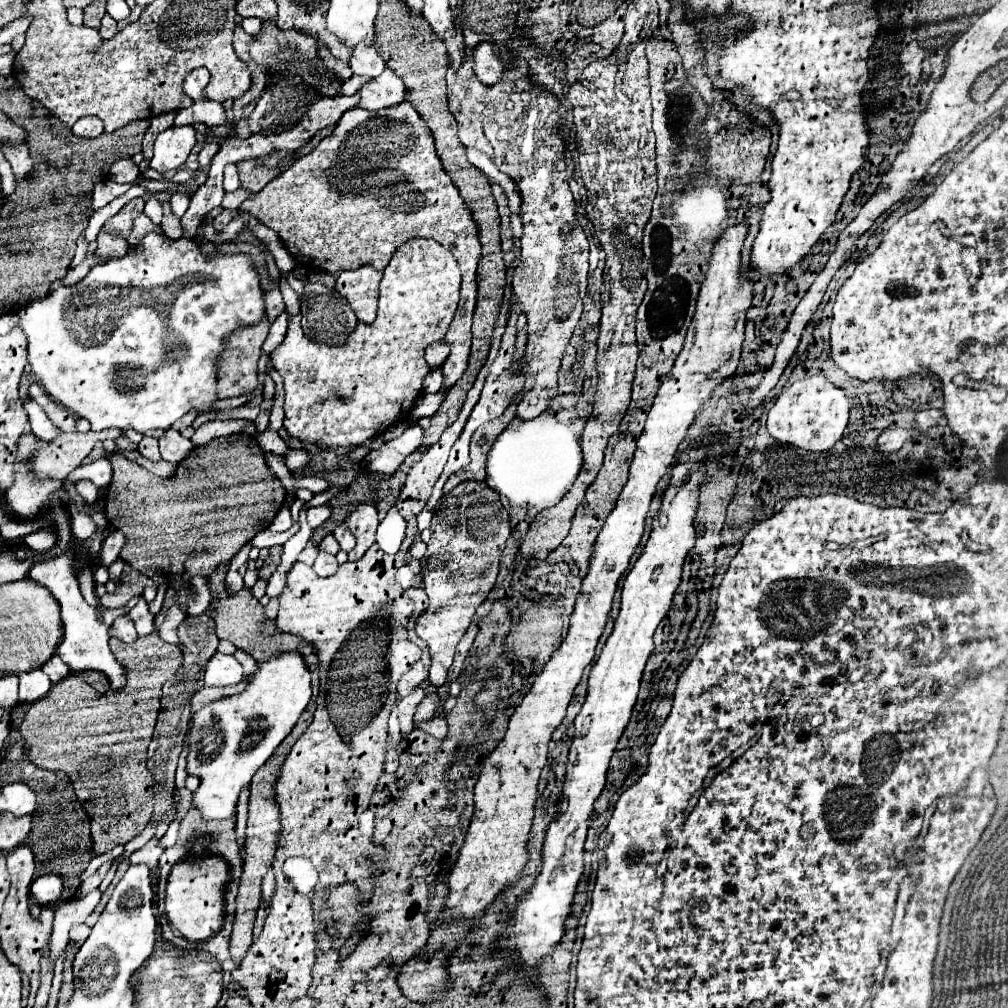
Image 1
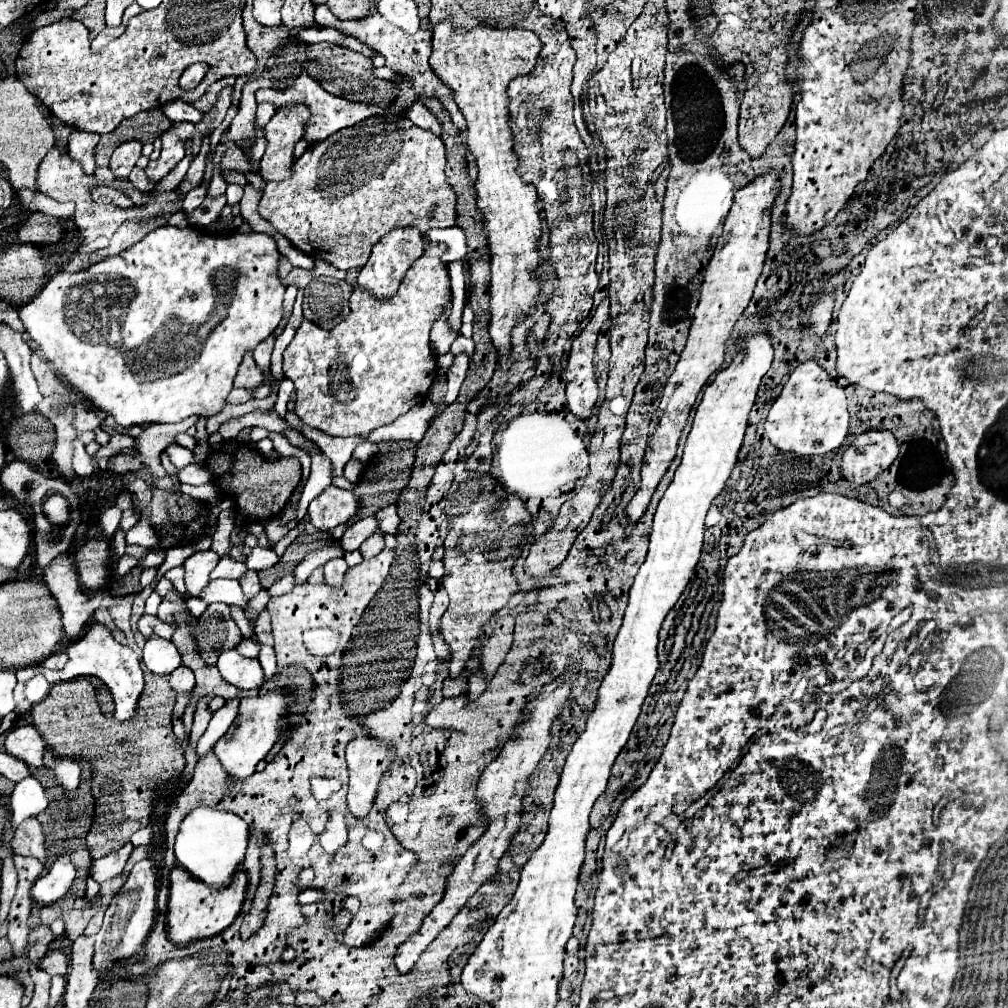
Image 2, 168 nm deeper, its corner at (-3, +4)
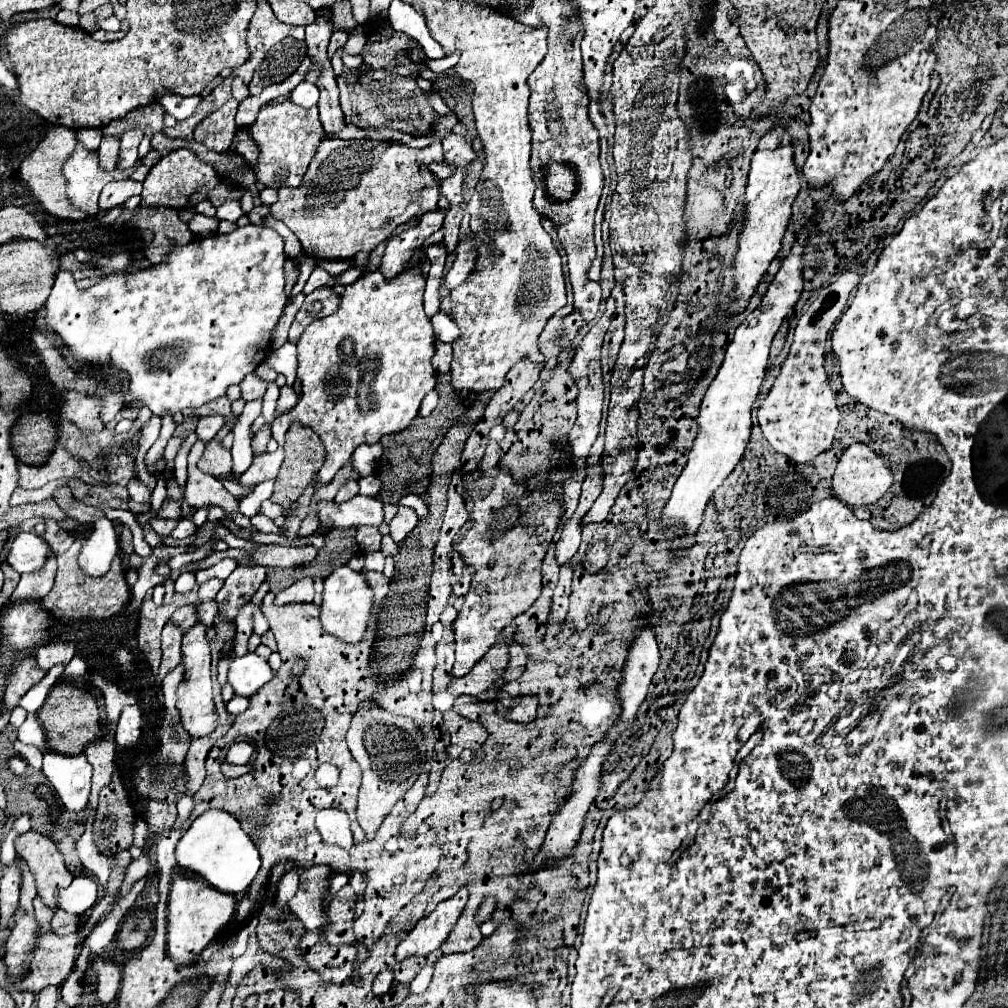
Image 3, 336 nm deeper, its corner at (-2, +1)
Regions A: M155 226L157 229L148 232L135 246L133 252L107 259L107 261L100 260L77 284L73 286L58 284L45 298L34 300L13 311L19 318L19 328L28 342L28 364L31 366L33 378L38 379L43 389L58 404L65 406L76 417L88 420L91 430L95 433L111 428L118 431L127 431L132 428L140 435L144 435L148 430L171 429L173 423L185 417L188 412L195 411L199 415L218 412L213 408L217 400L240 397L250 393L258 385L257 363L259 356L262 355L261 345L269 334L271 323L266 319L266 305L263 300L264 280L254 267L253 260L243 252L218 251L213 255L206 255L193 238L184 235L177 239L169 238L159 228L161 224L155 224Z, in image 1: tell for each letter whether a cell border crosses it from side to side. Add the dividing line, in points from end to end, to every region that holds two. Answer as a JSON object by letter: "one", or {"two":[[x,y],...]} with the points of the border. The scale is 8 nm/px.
{"A":{"two":[[265,319],[239,328],[226,341],[216,381],[220,398]]}}

